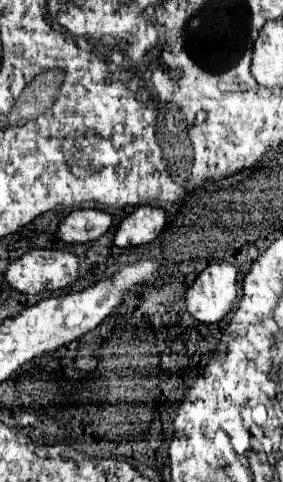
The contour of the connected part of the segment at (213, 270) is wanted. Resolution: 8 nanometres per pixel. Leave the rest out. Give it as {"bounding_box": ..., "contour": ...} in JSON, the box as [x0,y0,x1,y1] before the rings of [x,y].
{"bounding_box":[187,262,239,324],"contour":[[[229,262],[209,264],[187,290],[187,312],[203,324],[213,324],[227,316],[237,300],[237,272],[239,268]]]}

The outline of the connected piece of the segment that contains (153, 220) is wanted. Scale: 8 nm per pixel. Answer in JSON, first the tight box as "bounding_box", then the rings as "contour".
{"bounding_box":[113,206,165,246],"contour":[[[139,206],[129,216],[125,216],[113,234],[113,246],[143,246],[157,238],[165,226],[165,212],[153,206]]]}

